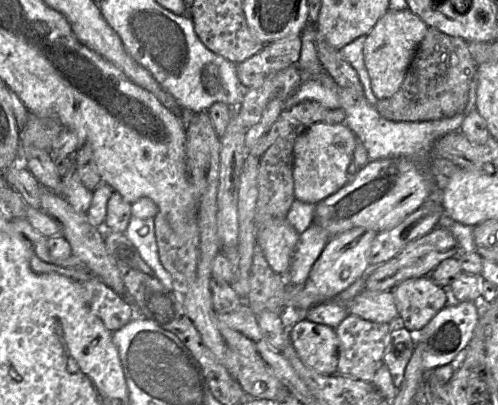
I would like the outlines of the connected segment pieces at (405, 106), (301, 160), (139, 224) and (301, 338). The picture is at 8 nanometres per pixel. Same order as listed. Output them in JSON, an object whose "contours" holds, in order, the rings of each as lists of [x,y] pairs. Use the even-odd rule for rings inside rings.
{"contours":[[[[429,27],[413,55],[398,91],[388,99],[377,101],[375,108],[381,117],[394,122],[423,122],[454,116],[465,110],[471,84],[475,83],[477,67],[468,50],[468,42]]],[[[318,122],[307,128],[293,149],[293,192],[295,200],[317,204],[347,183],[347,169],[357,145],[356,135],[345,124]]],[[[131,216],[123,233],[137,249],[140,257],[151,268],[158,280],[173,290],[171,277],[159,261],[154,233],[154,218],[139,219]]],[[[300,319],[288,329],[288,338],[309,368],[324,375],[337,373],[338,338],[335,329]]]]}

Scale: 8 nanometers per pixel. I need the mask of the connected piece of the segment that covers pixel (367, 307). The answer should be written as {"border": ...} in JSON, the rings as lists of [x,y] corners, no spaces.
{"border":[[[363,290],[346,305],[348,314],[375,323],[395,323],[399,319],[396,302],[391,290]]]}

